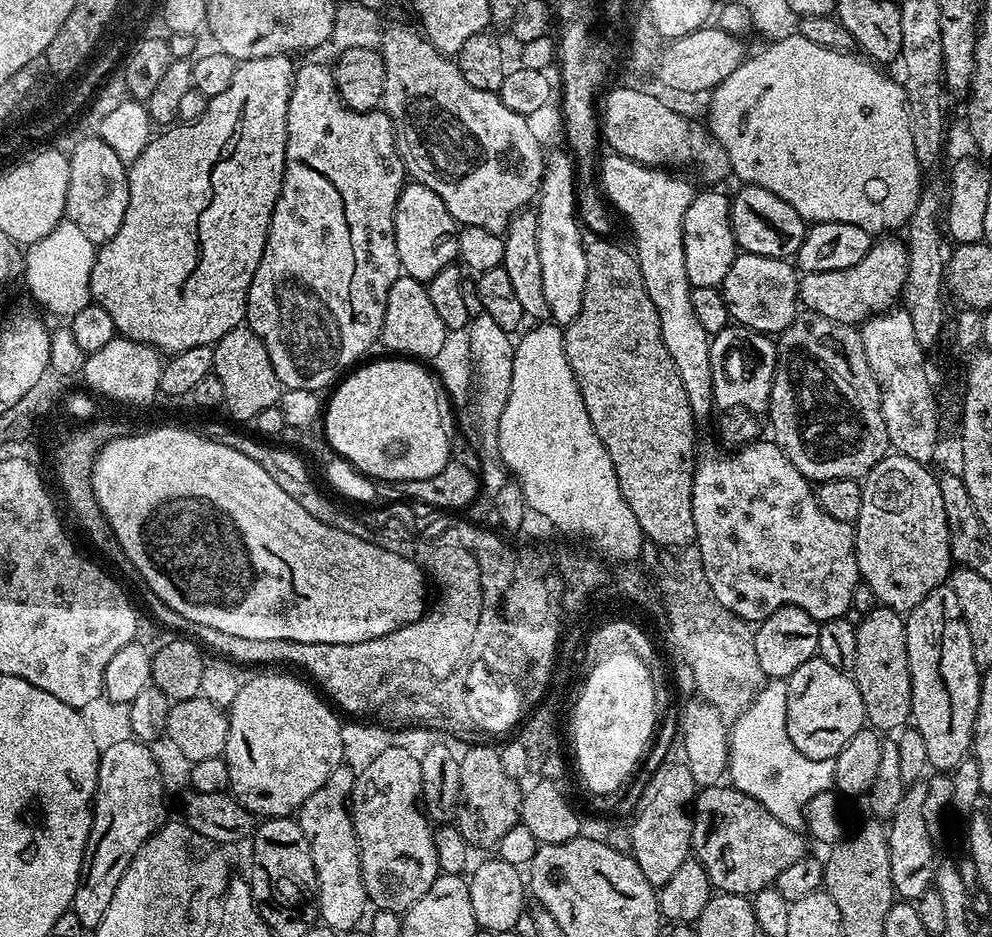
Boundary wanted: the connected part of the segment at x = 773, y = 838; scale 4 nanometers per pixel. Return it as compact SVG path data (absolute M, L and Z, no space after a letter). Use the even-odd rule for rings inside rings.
M719 783L712 787L701 787L697 791L692 818L692 852L706 870L716 892L751 897L758 890L773 887L779 875L788 866L792 866L806 855L805 837L800 835L797 829L778 822L778 818L774 818L774 814L770 814L766 806L742 794L737 788Z

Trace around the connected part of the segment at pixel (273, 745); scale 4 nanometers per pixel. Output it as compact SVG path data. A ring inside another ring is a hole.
M264 670L261 676L252 676L243 681L238 690L238 698L234 698L232 707L227 709L229 732L226 734L226 744L224 748L224 761L228 767L228 788L231 795L235 796L236 801L252 813L256 818L271 818L273 816L292 816L299 813L300 808L306 802L306 798L310 798L310 794L314 794L314 790L318 790L318 786L322 786L322 782L326 782L326 778L330 778L330 774L341 767L344 756L344 732L340 729L340 720L335 716L333 705L311 683L303 684L296 676L287 676L284 670Z

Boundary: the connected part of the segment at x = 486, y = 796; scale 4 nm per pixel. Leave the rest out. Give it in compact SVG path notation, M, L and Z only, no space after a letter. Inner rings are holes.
M474 744L471 745L468 748L468 753L466 755L466 759L464 761L464 768L462 768L462 784L464 784L464 787L460 789L460 805L457 808L457 815L456 815L456 825L457 828L459 829L460 833L464 838L466 838L469 847L472 847L473 849L476 848L492 848L495 849L498 845L500 840L505 836L508 830L510 830L511 826L514 826L515 824L519 823L520 820L520 812L521 812L521 790L519 786L519 781L516 781L508 774L506 774L506 770L503 769L502 767L502 762L500 758L500 753L499 751L494 747L493 745L490 744Z

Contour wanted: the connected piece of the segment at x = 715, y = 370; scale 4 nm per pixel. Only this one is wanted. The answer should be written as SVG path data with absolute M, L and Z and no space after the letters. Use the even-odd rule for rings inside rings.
M729 326L711 337L712 399L717 409L746 408L757 414L765 411L772 379L776 373L777 345L771 335L749 328Z

